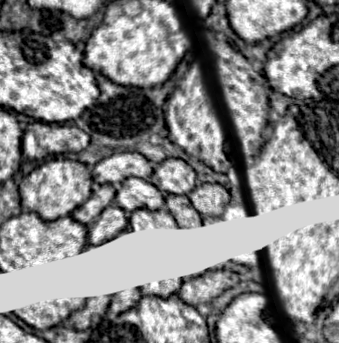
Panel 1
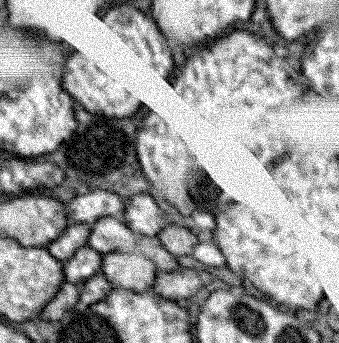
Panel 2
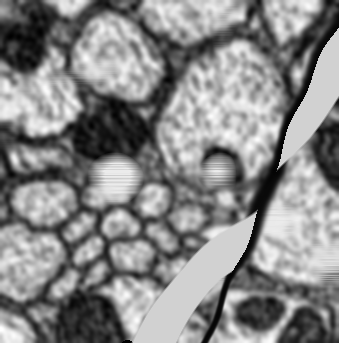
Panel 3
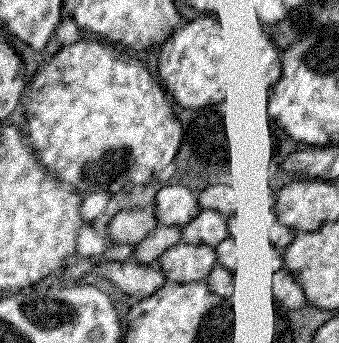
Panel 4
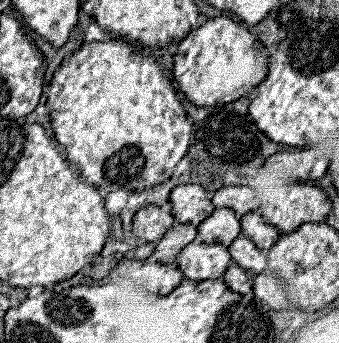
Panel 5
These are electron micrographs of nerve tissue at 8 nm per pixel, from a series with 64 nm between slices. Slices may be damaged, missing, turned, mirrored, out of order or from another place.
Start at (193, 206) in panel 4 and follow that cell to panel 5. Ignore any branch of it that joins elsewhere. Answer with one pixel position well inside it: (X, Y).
(189, 204)

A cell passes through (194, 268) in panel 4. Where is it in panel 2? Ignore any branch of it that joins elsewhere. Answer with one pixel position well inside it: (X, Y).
(124, 271)

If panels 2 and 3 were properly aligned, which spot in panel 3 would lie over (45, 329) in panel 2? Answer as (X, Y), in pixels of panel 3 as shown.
(47, 312)

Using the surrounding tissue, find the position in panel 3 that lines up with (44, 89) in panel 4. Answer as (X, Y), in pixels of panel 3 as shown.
(274, 83)

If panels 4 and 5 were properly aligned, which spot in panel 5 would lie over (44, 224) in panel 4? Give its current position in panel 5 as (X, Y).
(72, 222)

